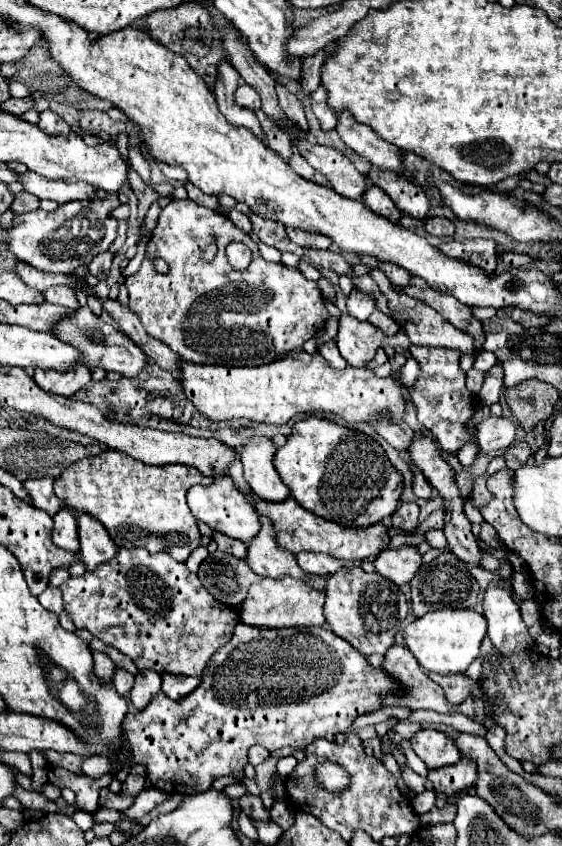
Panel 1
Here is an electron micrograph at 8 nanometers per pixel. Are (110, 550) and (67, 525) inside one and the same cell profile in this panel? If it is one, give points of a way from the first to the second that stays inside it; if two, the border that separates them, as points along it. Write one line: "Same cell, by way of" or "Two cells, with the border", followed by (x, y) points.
Two cells, with the border (77, 514), (77, 534), (80, 542), (79, 555)

